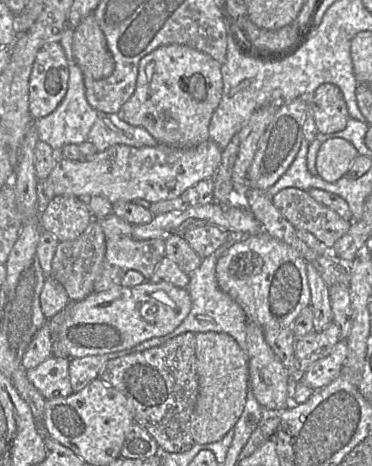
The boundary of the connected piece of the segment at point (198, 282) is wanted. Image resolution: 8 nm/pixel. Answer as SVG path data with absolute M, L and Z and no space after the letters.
M230 233L228 240L217 248L209 256L202 258L200 265L189 275L189 282L185 287L191 298L191 309L187 317L170 333L150 338L144 342L118 352L112 352L107 355L107 361L141 352L152 347L160 346L171 338L174 338L185 332L199 333L199 332L219 332L230 335L238 343L241 350L247 355L248 347L246 342L246 320L247 317L243 309L226 293L224 293L218 286L215 267L219 257L236 241L242 239L246 235Z

